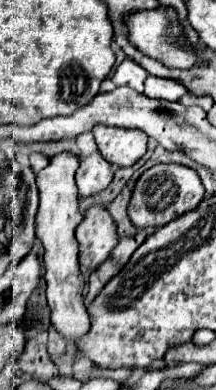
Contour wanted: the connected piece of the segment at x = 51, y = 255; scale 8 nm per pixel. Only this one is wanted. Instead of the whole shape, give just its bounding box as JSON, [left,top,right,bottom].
[37,154,89,342]

